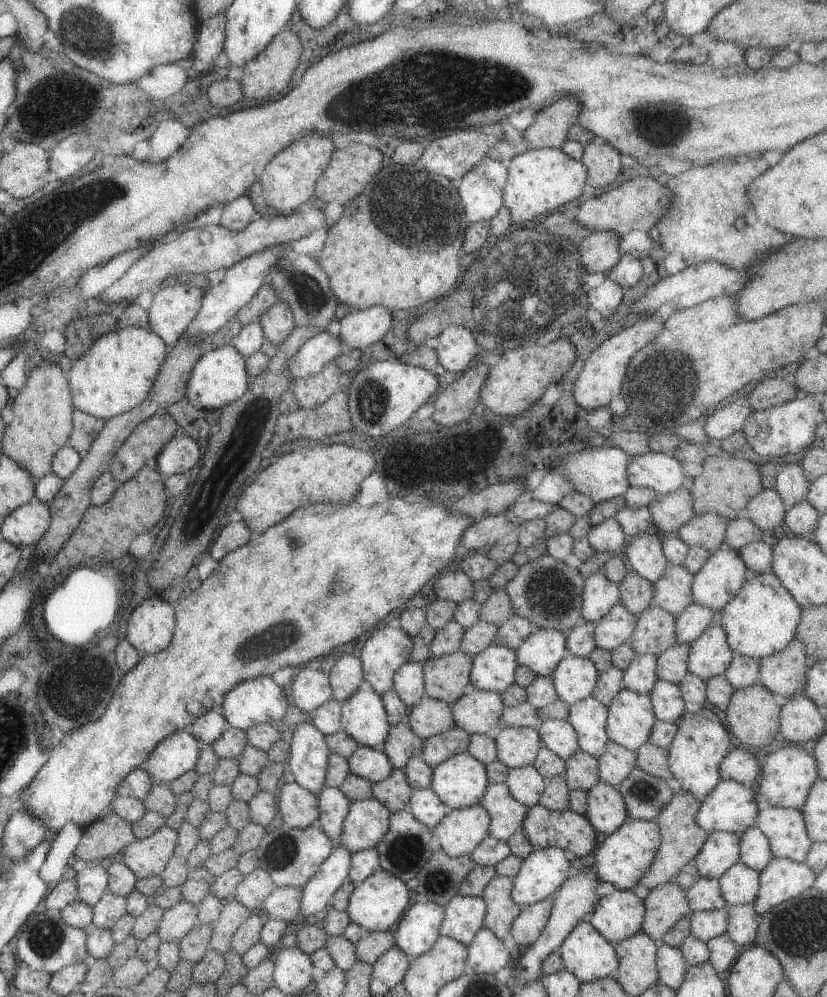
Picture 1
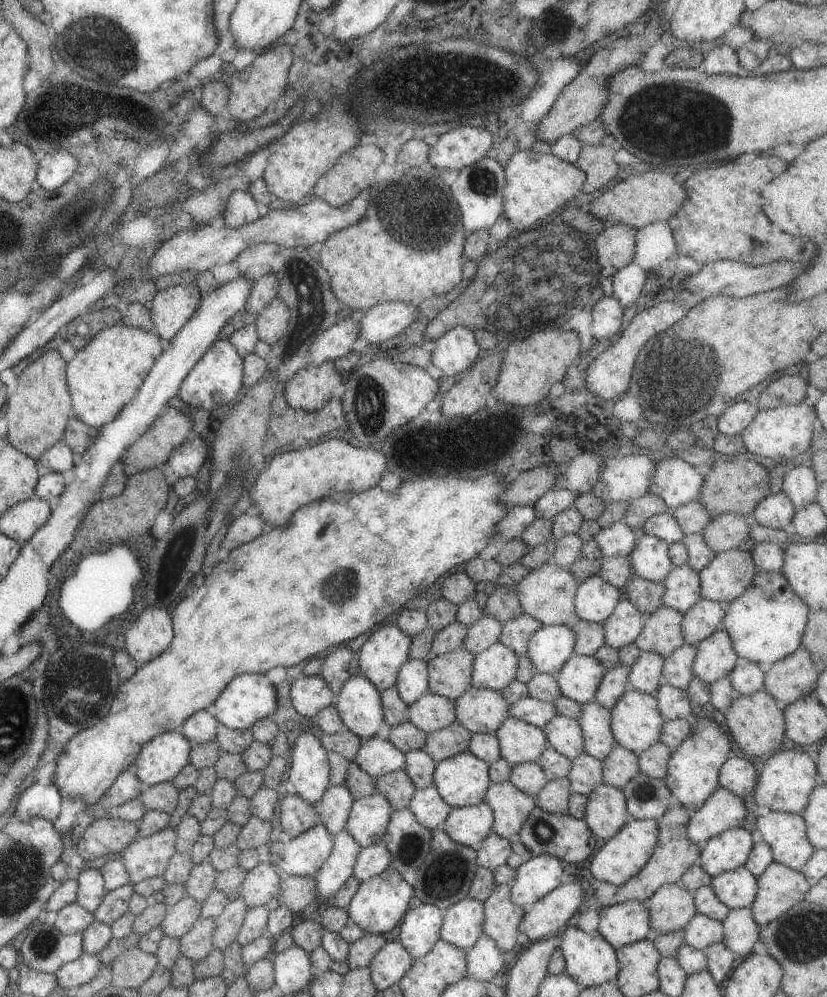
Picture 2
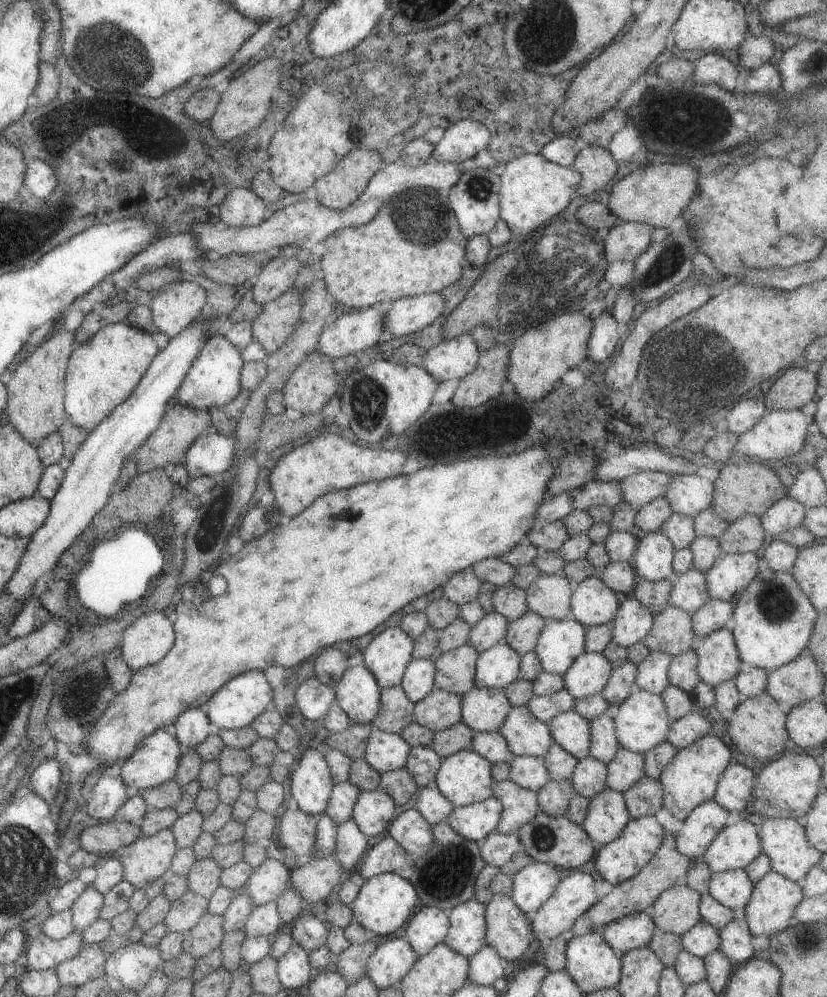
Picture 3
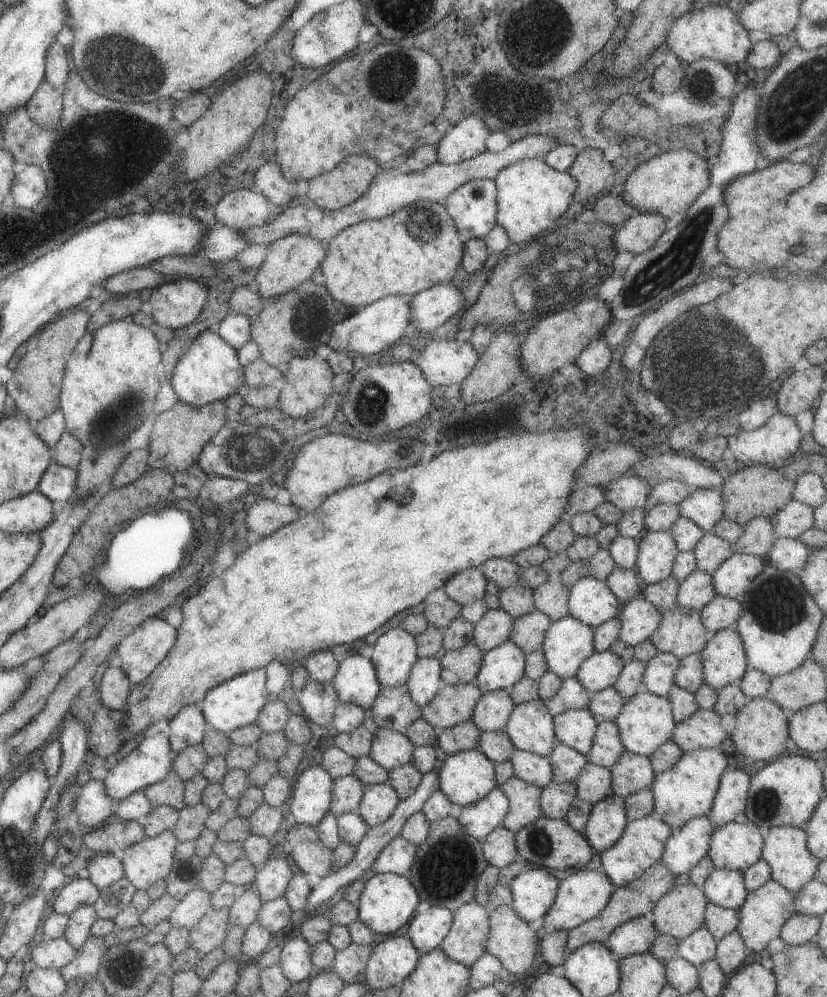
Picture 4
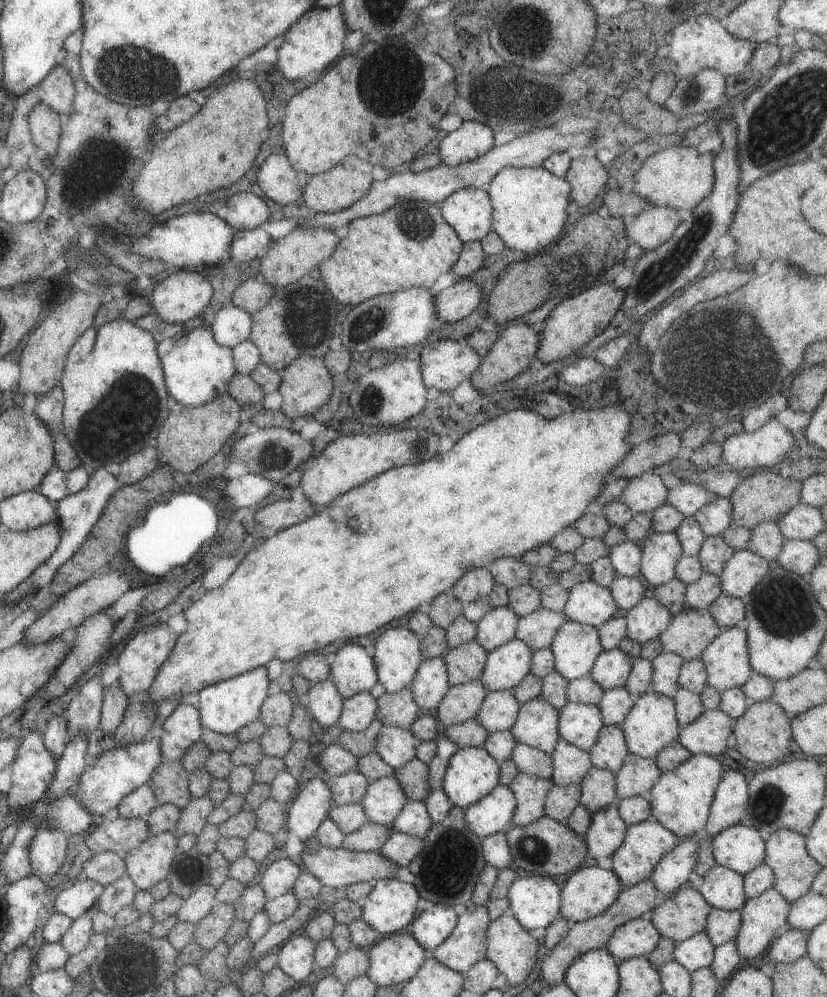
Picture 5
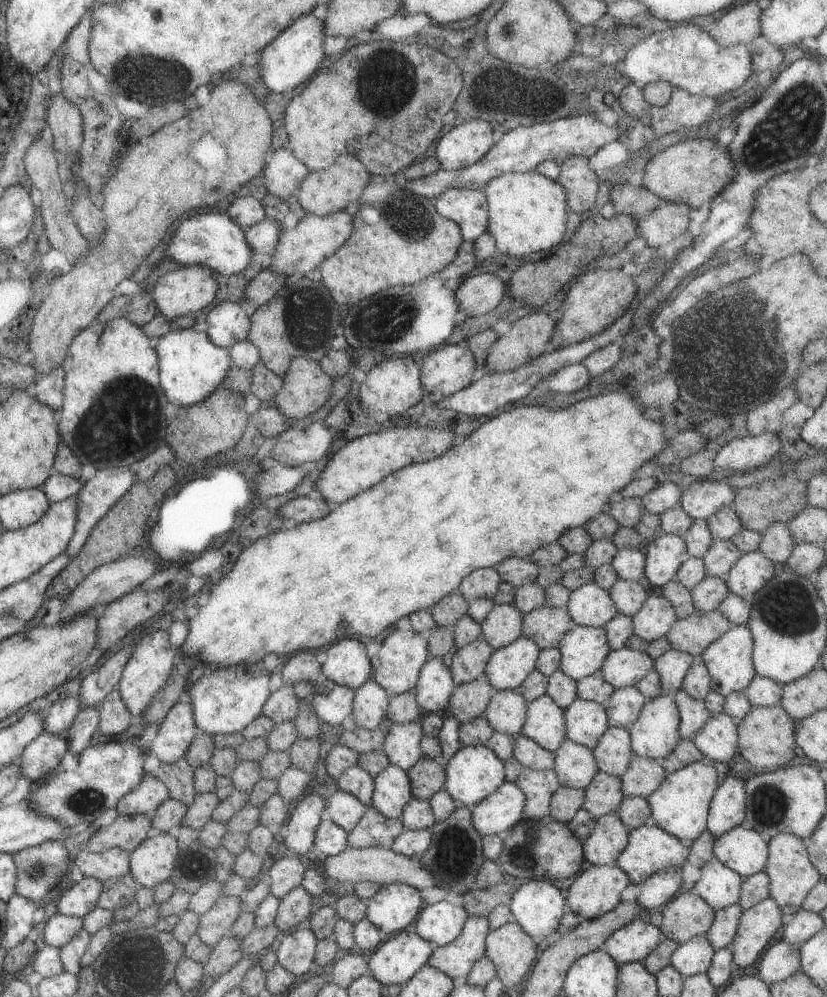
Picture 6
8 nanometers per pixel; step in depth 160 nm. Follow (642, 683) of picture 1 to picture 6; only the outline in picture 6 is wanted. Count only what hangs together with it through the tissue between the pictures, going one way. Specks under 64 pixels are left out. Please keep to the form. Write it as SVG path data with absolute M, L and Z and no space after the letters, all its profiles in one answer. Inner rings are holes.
M670 649L654 661L653 669L659 676L664 693L674 696L680 690L681 680L694 660L687 652Z

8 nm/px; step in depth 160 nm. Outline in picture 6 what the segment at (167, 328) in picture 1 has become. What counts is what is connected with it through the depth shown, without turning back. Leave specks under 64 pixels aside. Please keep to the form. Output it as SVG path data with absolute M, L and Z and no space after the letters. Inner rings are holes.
M191 264L181 265L179 268L170 270L157 278L153 290L150 293L160 316L172 321L177 317L195 313L203 309L213 301L216 291L217 284L213 279L212 272L205 268L205 266Z

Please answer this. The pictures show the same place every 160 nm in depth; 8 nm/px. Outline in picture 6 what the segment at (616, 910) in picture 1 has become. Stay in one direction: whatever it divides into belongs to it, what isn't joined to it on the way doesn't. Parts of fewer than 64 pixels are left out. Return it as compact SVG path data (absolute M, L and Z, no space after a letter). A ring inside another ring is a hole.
M637 917L613 932L604 942L600 950L605 952L617 966L625 965L633 961L641 961L645 956L648 956L662 938L661 932L655 926L652 926L647 921L642 922Z

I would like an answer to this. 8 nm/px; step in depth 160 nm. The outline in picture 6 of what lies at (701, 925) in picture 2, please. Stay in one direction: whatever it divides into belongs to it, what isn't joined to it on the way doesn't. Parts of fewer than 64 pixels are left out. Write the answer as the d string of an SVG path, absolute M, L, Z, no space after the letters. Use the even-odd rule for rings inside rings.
M704 935L679 943L669 958L669 966L681 977L706 974L714 951Z

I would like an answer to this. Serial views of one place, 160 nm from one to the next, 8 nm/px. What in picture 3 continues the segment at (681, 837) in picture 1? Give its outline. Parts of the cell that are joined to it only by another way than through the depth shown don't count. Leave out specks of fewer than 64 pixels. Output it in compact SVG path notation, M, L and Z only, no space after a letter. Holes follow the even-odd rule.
M665 832L661 844L657 847L649 862L637 874L623 882L612 885L608 894L595 901L586 910L586 917L589 919L590 925L592 928L600 928L599 934L601 934L602 928L608 922L629 913L638 913L647 908L665 889L675 885L675 880L679 876L683 876L692 863L693 860L681 854L674 847L674 836Z

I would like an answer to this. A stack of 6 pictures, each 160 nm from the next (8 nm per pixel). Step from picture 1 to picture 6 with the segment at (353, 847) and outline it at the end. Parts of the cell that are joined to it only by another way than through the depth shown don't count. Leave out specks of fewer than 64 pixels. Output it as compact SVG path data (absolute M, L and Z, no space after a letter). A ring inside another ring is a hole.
M389 764L384 770L373 777L373 792L371 794L370 806L377 810L378 814L385 818L398 818L403 811L403 806L411 800L411 786L409 786L409 778L401 768Z

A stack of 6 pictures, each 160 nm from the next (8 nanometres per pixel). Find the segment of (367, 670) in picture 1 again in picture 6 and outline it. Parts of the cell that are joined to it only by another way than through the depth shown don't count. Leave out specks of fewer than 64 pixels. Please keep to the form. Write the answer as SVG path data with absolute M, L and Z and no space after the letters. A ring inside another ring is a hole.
M393 630L383 642L377 654L370 657L371 668L373 669L373 681L384 689L389 695L401 694L412 690L415 686L421 666L427 662L426 635L412 631L402 632Z

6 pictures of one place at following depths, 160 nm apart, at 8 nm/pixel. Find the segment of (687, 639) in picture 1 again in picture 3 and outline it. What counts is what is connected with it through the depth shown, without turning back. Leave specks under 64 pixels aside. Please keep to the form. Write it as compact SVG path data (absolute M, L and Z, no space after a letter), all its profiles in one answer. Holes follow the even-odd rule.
M709 598L690 615L692 633L704 637L721 627L728 627L732 605L729 601Z

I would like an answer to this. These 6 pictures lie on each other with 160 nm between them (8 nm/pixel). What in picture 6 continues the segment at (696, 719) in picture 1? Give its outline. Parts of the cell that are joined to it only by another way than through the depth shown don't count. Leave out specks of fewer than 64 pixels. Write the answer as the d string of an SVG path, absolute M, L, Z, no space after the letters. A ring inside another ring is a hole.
M708 761L695 762L666 774L661 786L646 799L650 812L649 823L682 842L689 843L698 838L706 830L708 807L721 775L719 766Z

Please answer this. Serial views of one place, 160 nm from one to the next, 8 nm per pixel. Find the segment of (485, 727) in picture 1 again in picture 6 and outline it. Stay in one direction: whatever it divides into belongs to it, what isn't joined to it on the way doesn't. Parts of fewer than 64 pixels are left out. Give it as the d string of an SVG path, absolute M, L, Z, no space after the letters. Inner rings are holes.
M515 689L495 690L481 716L493 731L515 736L525 722L525 710L527 702Z

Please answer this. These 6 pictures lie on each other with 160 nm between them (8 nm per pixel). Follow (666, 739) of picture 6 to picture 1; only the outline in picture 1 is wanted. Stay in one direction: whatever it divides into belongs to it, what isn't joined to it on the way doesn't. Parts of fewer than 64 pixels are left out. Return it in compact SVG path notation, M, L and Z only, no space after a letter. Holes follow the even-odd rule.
M620 688L606 709L605 730L609 743L617 743L634 751L648 741L649 731L656 721L648 694L639 694L629 689Z

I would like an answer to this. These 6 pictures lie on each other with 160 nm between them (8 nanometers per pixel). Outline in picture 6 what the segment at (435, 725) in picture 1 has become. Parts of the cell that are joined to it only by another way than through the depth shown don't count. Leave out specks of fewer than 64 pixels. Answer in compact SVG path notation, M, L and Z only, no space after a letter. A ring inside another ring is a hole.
M484 673L473 681L455 685L446 705L447 714L460 724L469 722L482 715L494 691Z

